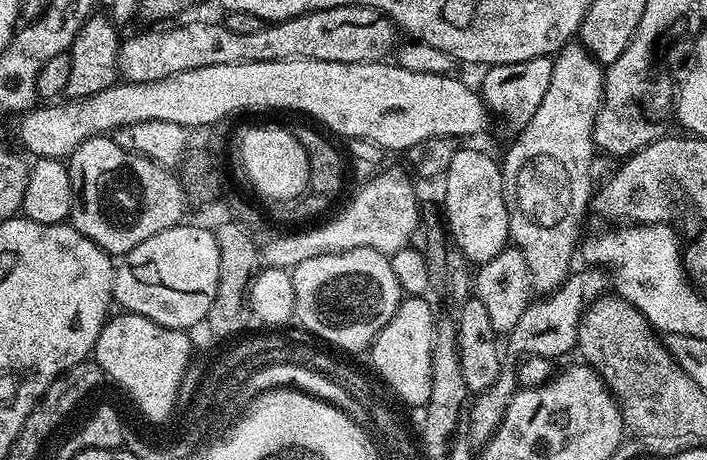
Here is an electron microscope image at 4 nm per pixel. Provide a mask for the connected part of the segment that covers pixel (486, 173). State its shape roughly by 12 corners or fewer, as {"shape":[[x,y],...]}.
{"shape":[[460,146],[444,220],[479,266],[509,247],[501,161]]}

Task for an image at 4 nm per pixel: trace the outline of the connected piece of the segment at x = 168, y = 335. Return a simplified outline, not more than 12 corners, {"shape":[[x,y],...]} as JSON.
{"shape":[[133,312],[105,320],[94,359],[155,423],[171,421],[189,333]]}

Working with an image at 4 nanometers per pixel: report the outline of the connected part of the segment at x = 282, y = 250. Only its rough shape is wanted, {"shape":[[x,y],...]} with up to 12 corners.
{"shape":[[392,168],[325,224],[263,245],[269,268],[409,247],[416,188]]}

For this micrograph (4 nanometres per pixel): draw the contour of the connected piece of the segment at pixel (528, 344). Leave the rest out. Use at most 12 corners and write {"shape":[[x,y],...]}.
{"shape":[[599,267],[533,299],[506,336],[516,358],[576,348],[582,314],[609,291]]}

